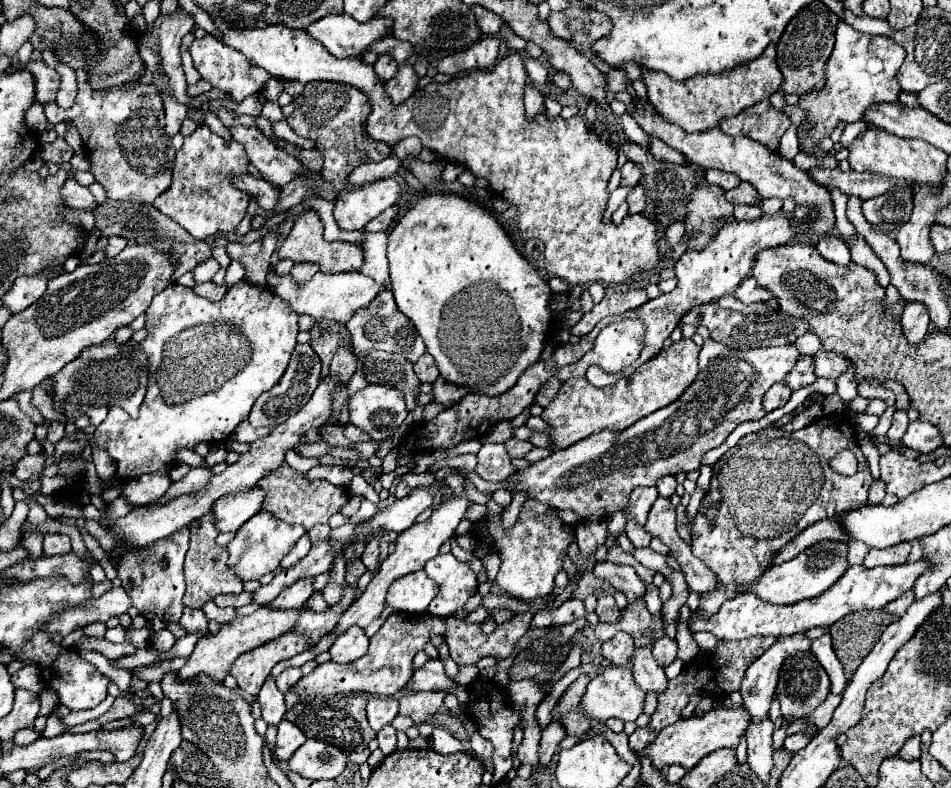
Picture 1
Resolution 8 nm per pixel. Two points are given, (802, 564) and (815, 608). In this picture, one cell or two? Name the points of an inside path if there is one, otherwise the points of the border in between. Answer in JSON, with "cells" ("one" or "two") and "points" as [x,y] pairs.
{"cells":"two","points":[[786,605],[807,599],[820,598],[822,594],[825,594],[825,591],[829,590],[829,587],[837,583]]}

